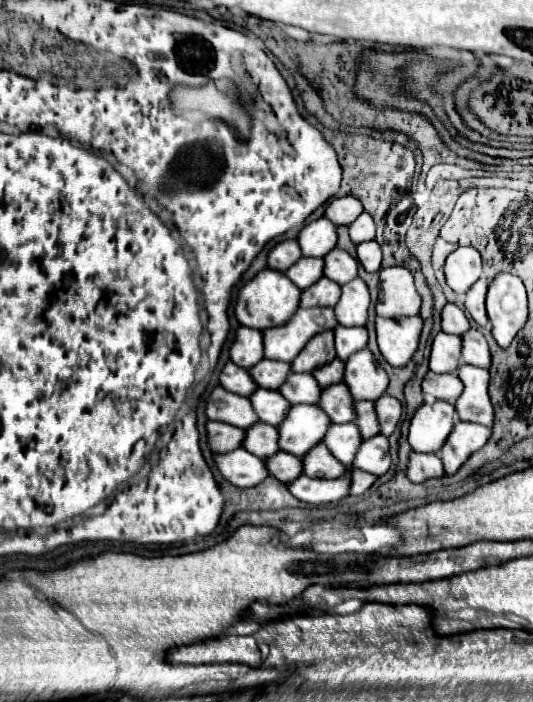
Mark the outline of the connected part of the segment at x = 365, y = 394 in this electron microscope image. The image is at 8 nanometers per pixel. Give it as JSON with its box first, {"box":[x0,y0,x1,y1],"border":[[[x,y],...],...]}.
{"box":[343,348,389,402],"border":[[[365,348],[347,358],[343,382],[351,390],[351,398],[375,402],[375,398],[381,398],[385,394],[389,378],[373,354]]]}

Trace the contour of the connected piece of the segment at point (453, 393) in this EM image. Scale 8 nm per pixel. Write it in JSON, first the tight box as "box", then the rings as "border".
{"box":[421,370,463,404],"border":[[[429,370],[421,382],[421,388],[423,388],[425,398],[445,400],[453,404],[463,392],[463,382],[459,382],[457,374],[435,374]]]}

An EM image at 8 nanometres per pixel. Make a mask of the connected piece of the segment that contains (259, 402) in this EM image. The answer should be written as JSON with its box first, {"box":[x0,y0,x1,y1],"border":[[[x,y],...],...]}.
{"box":[249,388,291,426],"border":[[[259,388],[259,390],[255,390],[255,394],[249,396],[249,400],[251,400],[251,406],[253,406],[255,414],[259,416],[259,420],[265,424],[271,424],[271,426],[277,426],[285,418],[285,414],[291,406],[277,390]]]}

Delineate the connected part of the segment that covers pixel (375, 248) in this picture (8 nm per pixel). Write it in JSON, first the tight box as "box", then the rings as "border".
{"box":[357,240,381,272],"border":[[[375,240],[357,244],[357,260],[367,272],[377,272],[381,268],[381,248]]]}

